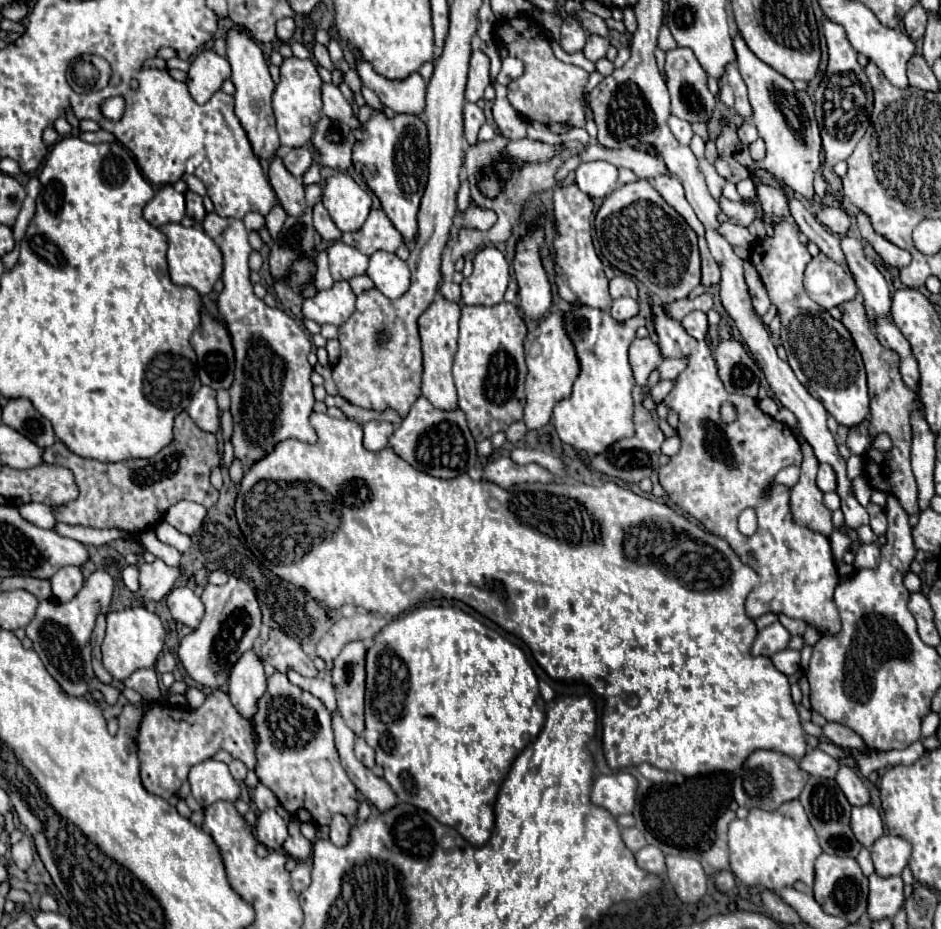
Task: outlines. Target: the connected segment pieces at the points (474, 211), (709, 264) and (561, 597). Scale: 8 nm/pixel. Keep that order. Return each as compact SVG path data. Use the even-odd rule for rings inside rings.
M469 207L467 213L463 215L463 223L481 231L487 231L495 223L495 213L493 211L483 211L479 207Z
M699 237L699 251L701 251L701 283L707 287L717 285L721 273L719 273L719 267L715 265L715 259L711 257L703 237Z
M311 413L311 425L317 431L317 443L301 443L295 439L285 439L275 445L275 449L265 455L261 461L255 461L243 481L239 485L239 495L235 503L237 523L243 535L255 543L259 553L269 561L269 567L277 577L293 583L295 587L305 589L315 601L325 603L331 609L339 609L341 605L361 605L367 611L377 611L385 617L397 617L403 611L415 607L421 601L429 599L459 599L471 605L481 615L495 621L505 631L515 631L529 647L537 663L549 673L551 679L565 681L583 681L603 697L605 713L603 713L603 750L592 752L595 760L594 780L599 775L609 773L629 773L619 767L637 767L639 763L651 763L657 769L670 773L673 783L682 784L687 779L713 772L734 772L741 769L745 759L757 749L771 749L789 755L799 761L807 753L807 733L801 727L801 719L797 713L797 705L791 699L789 679L781 671L775 669L769 657L753 657L751 645L757 637L755 621L745 613L745 599L753 591L753 585L759 585L759 575L731 549L731 545L707 533L701 525L693 525L683 515L675 513L665 503L657 503L645 499L631 489L619 487L609 481L603 487L593 487L585 483L533 483L521 485L517 489L501 489L499 485L491 485L485 481L473 481L467 473L463 477L455 477L451 481L443 481L421 473L407 465L401 457L393 453L391 447L381 449L379 453L371 453L363 447L363 431L361 425L351 419L333 419L327 413ZM529 585L525 597L521 597L521 587Z

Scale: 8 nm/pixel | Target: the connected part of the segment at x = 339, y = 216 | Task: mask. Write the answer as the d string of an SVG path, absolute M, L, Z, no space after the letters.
M335 173L327 179L323 189L323 205L333 223L345 231L357 231L371 209L371 195L361 189L347 173Z

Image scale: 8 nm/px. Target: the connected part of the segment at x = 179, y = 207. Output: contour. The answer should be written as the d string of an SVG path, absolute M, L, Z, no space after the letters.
M167 185L145 205L143 217L153 227L163 227L165 223L179 223L185 217L185 197L177 193L171 185Z

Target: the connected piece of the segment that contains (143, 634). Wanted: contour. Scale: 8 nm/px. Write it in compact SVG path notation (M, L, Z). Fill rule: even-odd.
M127 607L123 611L107 613L107 631L101 645L103 667L111 673L115 681L125 681L137 669L153 667L157 655L165 645L165 629L159 617L145 607Z

